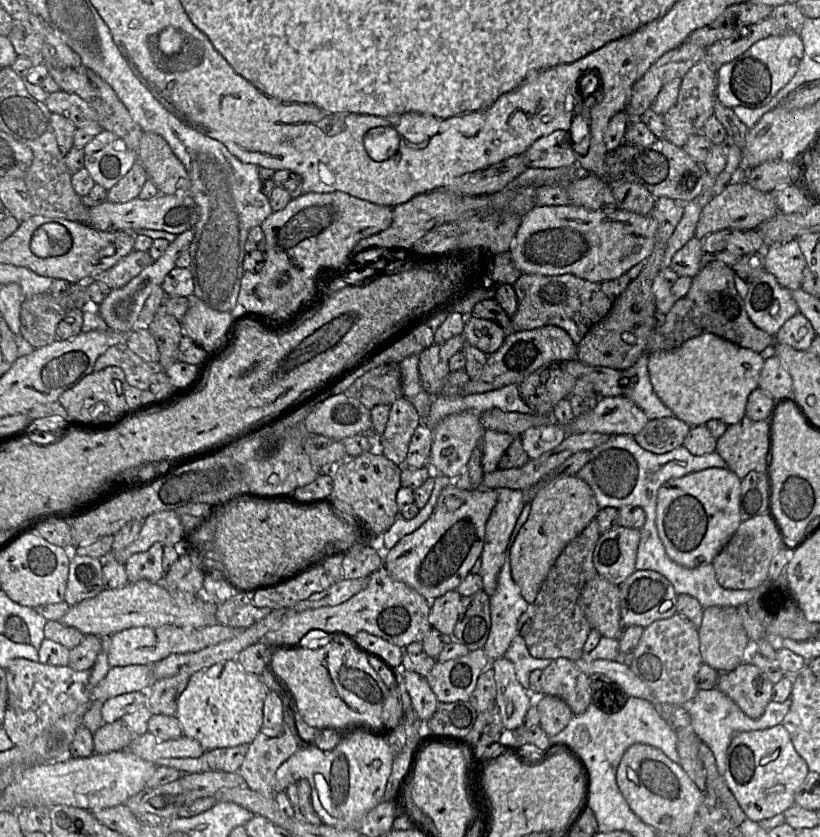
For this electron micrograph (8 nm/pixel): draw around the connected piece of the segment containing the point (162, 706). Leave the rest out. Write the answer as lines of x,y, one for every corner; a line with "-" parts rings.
178,674
155,680
147,692
147,706
152,714
175,716
177,701
191,675

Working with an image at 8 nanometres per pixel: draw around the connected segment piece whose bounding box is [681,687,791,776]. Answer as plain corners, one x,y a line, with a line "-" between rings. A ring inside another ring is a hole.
717,687
710,690
698,690
696,695
683,703
683,707
691,716
691,726
714,754
718,772
724,776
726,766
726,753
732,738
738,732
763,730
781,724
791,706
791,697
783,703
770,701
758,719
748,717
739,706

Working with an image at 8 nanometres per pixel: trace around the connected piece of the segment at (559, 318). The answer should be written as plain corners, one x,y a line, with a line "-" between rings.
627,273
617,279
590,282
572,274
545,276
523,274
513,284
518,309
511,317
512,331
527,331
548,325
567,331
578,346
590,329
610,312
616,299
632,280

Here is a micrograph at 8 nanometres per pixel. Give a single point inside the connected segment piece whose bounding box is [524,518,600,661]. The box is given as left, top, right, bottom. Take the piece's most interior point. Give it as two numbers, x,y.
560,628

